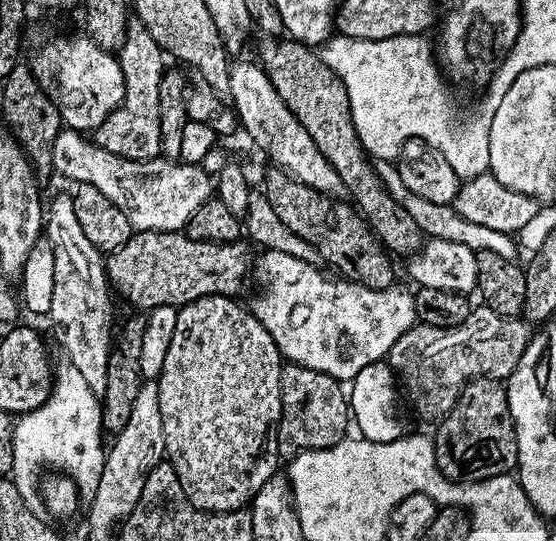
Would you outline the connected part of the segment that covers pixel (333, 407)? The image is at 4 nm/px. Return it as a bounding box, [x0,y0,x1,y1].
[277,363,351,458]

